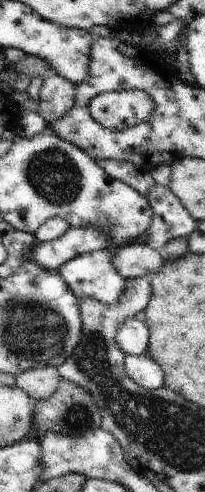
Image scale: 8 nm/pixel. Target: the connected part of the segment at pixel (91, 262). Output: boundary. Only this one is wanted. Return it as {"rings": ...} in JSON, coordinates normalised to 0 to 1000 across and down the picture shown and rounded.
{"rings":[[[571,502],[356,522],[283,553],[356,598],[400,610],[444,604],[507,620],[556,620],[605,587],[605,565],[546,537],[541,518]]]}

